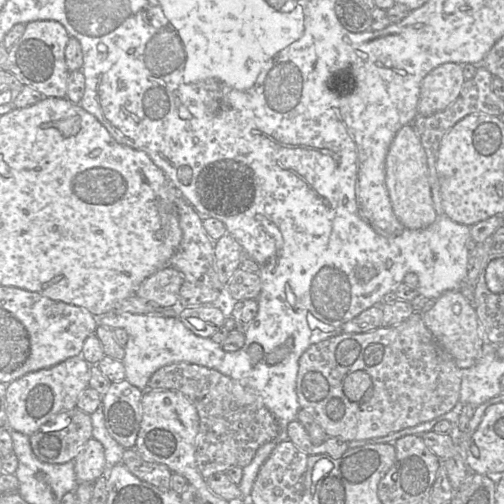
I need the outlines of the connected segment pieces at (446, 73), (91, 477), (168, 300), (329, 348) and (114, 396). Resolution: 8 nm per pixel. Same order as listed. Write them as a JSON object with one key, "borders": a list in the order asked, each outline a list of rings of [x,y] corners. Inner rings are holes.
{"borders":[[[[443,63],[423,78],[417,106],[418,115],[430,116],[443,111],[457,99],[465,82],[462,65]]],[[[90,438],[83,445],[73,461],[78,483],[95,482],[107,473],[105,449],[95,438]]],[[[164,266],[146,277],[138,286],[135,295],[157,306],[178,307],[183,274],[172,266]]],[[[413,312],[408,319],[391,327],[379,327],[366,333],[338,333],[326,340],[311,345],[299,359],[299,370],[297,376],[297,395],[302,409],[309,413],[315,421],[324,429],[330,438],[338,441],[349,442],[352,440],[362,440],[369,438],[385,437],[400,430],[417,426],[448,413],[458,403],[460,398],[461,377],[460,369],[453,359],[439,345],[432,333],[426,327],[421,312]],[[358,370],[363,370],[372,379],[372,387],[369,388],[359,402],[350,401],[343,391],[345,377]]],[[[126,379],[112,382],[102,395],[105,425],[125,449],[135,448],[142,417],[144,391]]]]}

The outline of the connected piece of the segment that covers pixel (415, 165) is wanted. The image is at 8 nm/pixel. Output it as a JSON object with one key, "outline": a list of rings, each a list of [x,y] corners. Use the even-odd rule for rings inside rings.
{"outline":[[[412,124],[401,127],[396,133],[386,156],[385,170],[392,209],[401,224],[411,230],[425,229],[433,224],[437,213],[428,180],[427,157]]]}

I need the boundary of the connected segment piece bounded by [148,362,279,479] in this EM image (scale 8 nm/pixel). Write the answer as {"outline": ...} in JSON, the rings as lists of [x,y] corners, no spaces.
{"outline":[[[189,362],[166,365],[152,375],[148,389],[180,391],[195,405],[199,415],[196,461],[205,479],[234,466],[244,468],[249,465],[258,449],[279,434],[277,419],[264,405],[261,396],[215,369]]]}

